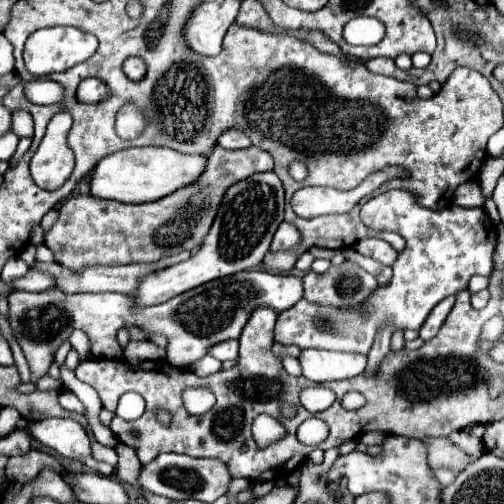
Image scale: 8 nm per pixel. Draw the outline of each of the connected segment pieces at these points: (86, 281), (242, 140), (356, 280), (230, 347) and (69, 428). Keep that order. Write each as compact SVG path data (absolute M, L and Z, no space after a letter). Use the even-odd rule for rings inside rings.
M180 252L174 256L168 256L164 260L158 260L154 264L128 264L128 266L96 266L96 268L86 268L80 274L74 274L72 270L68 270L62 264L40 264L36 262L36 270L44 270L50 272L56 278L56 288L60 288L62 292L74 294L74 292L120 292L120 294L134 294L142 276L148 276L152 272L158 272L158 268L168 268L170 264L178 264L182 260L188 260L190 252Z
M234 128L222 132L222 136L218 138L218 144L220 144L222 148L228 148L228 150L240 150L240 148L252 146L250 138L248 138L244 132L238 132L238 130L234 130Z
M350 262L332 266L324 274L306 272L302 280L304 280L304 298L308 302L332 308L360 306L366 302L366 294L378 288L378 282L372 274Z
M226 340L226 342L218 342L214 346L208 348L208 354L218 358L218 360L234 360L238 358L238 340Z
M46 418L28 424L30 434L56 454L78 460L90 454L90 438L86 430L72 418Z

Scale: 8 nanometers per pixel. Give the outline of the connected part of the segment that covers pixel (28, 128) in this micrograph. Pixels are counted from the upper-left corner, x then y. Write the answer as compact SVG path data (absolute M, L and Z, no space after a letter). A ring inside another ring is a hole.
M14 112L12 114L12 130L18 138L32 138L34 136L32 116L28 112Z

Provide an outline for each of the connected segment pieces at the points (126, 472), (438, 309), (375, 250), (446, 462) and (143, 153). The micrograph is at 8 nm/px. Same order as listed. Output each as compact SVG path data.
M118 442L114 450L116 450L116 454L118 454L116 478L118 478L118 480L122 480L122 482L132 484L132 486L136 486L136 488L140 488L140 486L138 486L138 482L136 482L136 478L138 478L138 470L140 470L140 466L142 466L142 464L140 464L140 460L136 458L134 450L132 450L130 446L122 444L122 442Z
M448 296L448 298L442 300L438 306L432 308L432 312L428 314L426 322L424 322L422 328L420 328L420 338L422 338L424 342L430 340L430 338L434 338L434 336L438 334L438 330L440 330L440 326L444 324L446 316L450 314L452 306L454 306L454 296Z
M380 238L360 240L360 242L354 244L354 250L360 252L362 256L370 256L370 258L374 258L374 260L386 264L386 266L392 266L394 260L396 260L396 256L398 256L398 252L388 242L380 240Z
M426 438L426 444L430 450L432 468L448 468L454 474L458 474L470 462L470 456L462 448L452 444L450 438Z
M126 148L120 152L114 152L98 162L92 174L92 194L108 200L128 202L128 204L142 204L142 202L154 202L164 198L166 194L176 192L178 188L192 184L202 176L206 168L208 156L198 154L182 154L174 152L170 148Z

